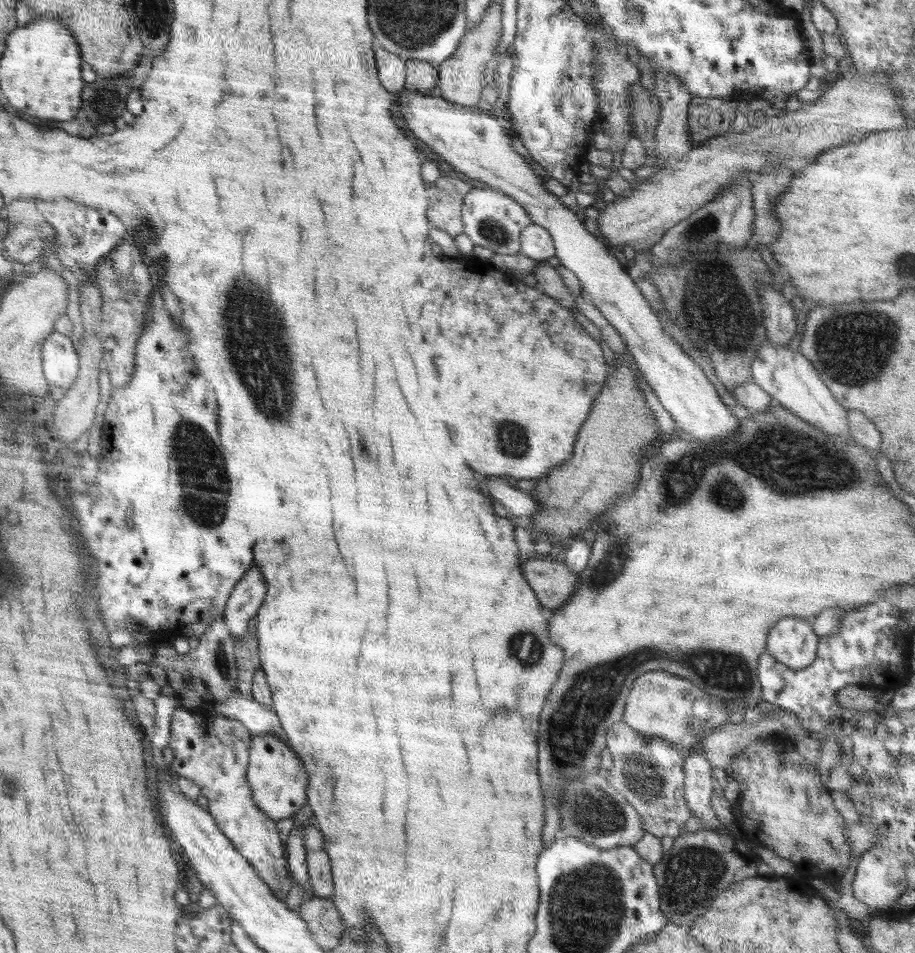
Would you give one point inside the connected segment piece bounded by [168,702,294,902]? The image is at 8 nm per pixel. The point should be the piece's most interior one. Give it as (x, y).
(213, 751)

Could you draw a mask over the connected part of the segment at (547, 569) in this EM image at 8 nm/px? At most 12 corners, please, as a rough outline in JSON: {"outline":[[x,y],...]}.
{"outline":[[529,558],[522,574],[549,613],[576,591],[564,560]]}

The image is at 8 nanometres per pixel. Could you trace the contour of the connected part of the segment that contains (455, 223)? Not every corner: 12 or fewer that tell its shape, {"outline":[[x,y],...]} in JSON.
{"outline":[[442,174],[429,192],[427,220],[463,233],[461,208],[472,186]]}

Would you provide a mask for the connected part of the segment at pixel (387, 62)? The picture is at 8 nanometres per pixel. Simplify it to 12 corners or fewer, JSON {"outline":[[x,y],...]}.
{"outline":[[377,45],[376,75],[394,94],[407,92],[404,59]]}

